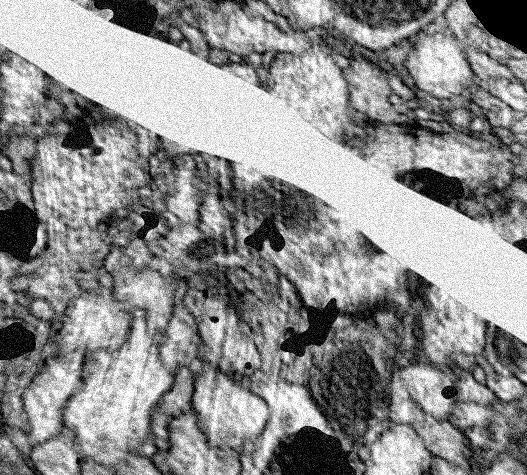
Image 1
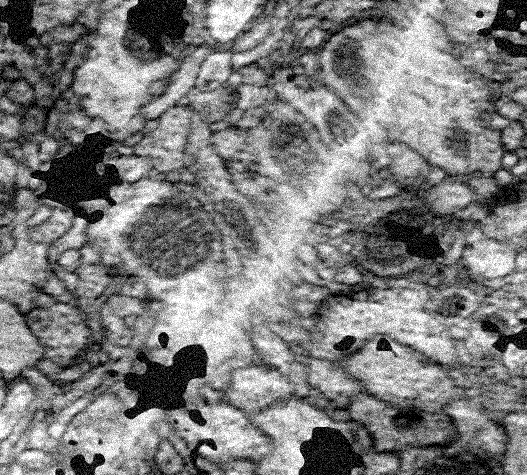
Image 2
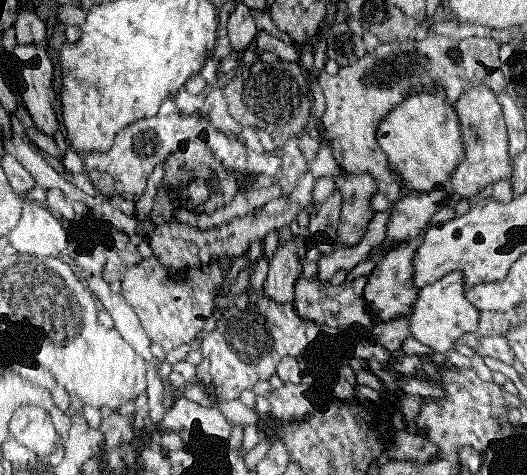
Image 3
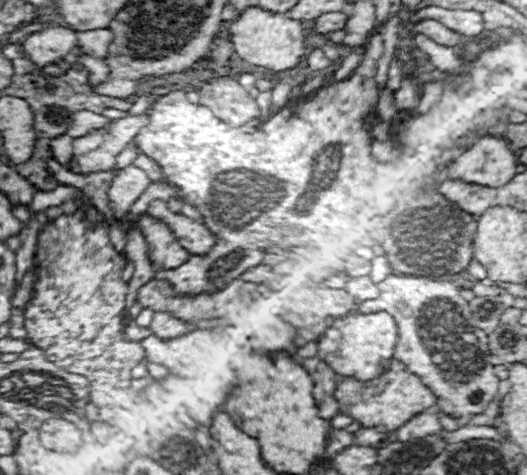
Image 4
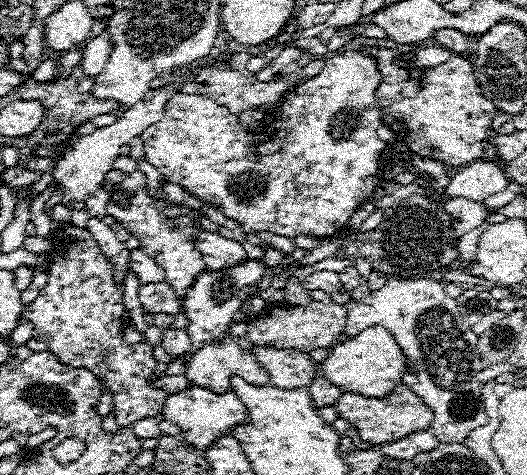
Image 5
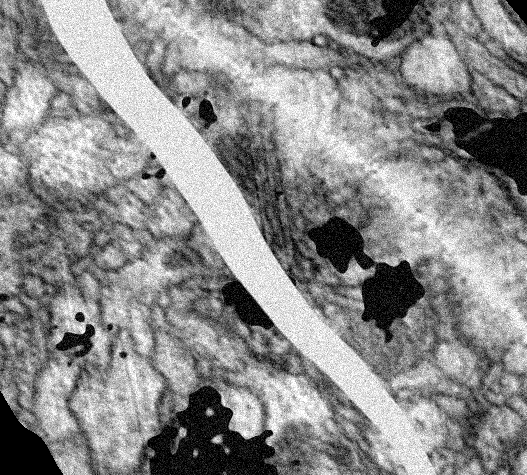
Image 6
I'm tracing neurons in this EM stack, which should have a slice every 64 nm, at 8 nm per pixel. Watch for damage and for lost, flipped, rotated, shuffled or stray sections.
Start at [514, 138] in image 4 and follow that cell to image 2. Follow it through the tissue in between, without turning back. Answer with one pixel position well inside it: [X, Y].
[513, 135]

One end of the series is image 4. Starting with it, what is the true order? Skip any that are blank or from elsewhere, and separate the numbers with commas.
4, 1, 5, 6, 3, 2

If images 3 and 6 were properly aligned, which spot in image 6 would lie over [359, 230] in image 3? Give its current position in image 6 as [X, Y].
[190, 336]

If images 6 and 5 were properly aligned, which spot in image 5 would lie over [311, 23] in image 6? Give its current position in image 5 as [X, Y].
[136, 78]

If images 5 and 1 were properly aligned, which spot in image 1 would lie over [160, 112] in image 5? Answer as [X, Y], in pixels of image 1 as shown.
[305, 53]

